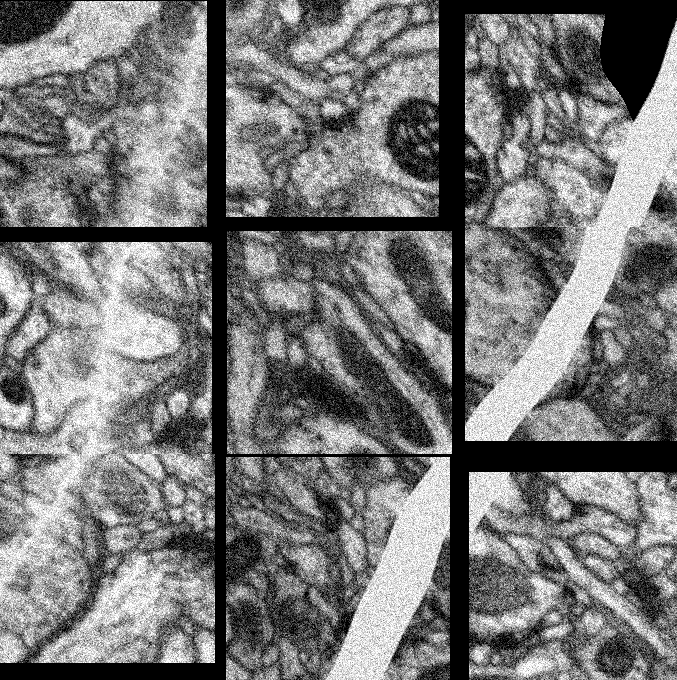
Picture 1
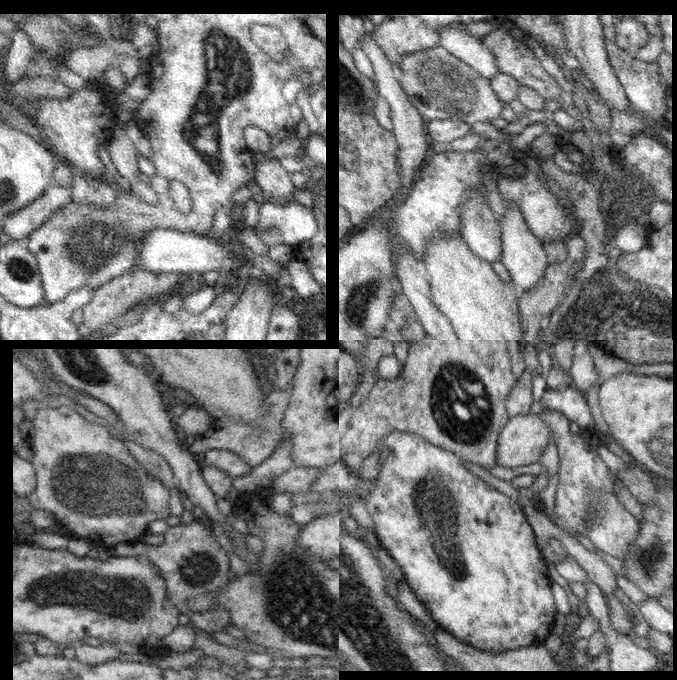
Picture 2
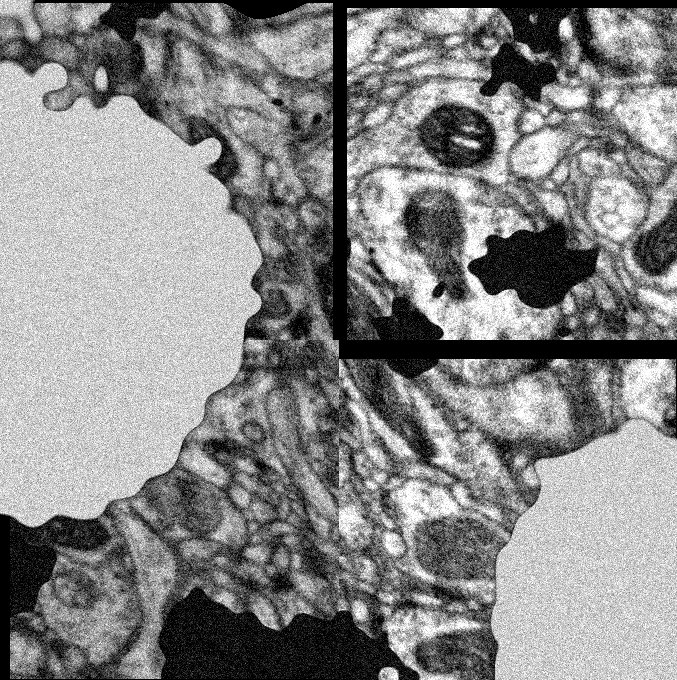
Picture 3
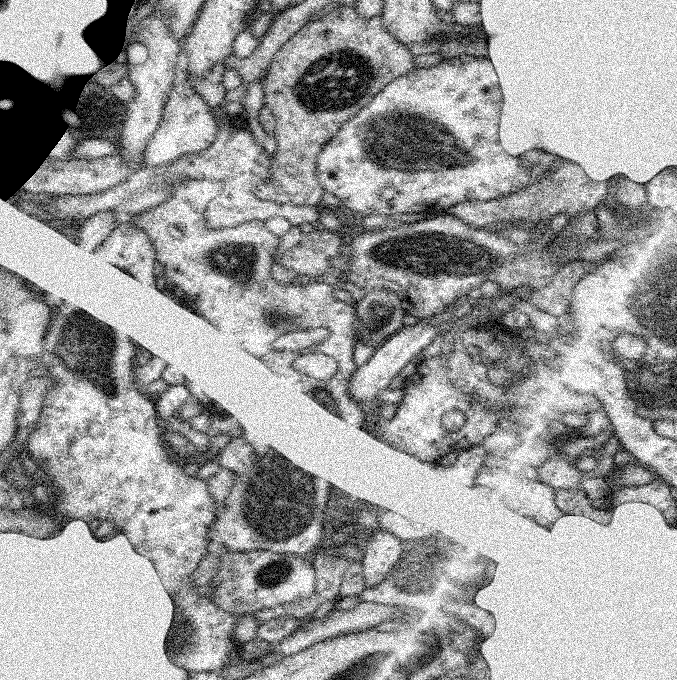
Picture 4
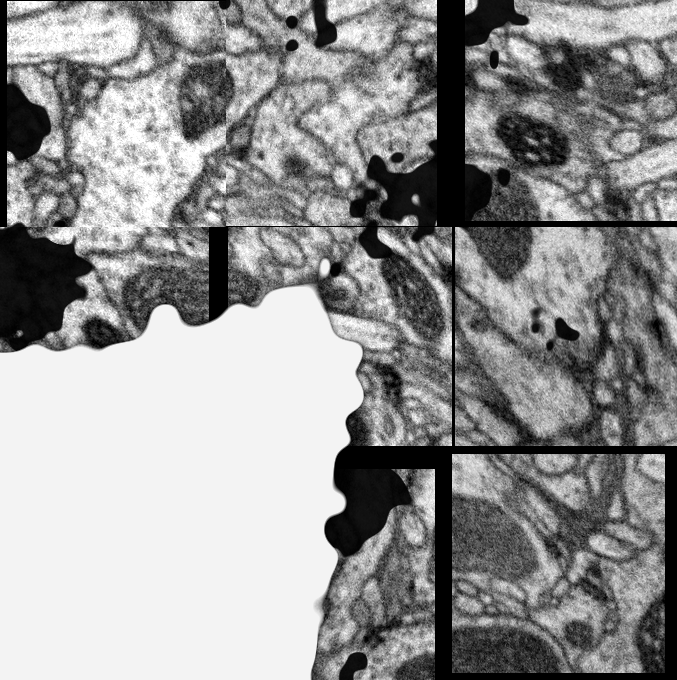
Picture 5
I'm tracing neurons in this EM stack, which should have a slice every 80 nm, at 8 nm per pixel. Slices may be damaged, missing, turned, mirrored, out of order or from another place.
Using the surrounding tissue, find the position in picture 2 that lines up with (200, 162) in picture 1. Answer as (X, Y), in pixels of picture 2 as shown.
(242, 84)

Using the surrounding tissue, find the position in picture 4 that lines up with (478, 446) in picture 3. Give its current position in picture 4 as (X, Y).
(597, 215)

